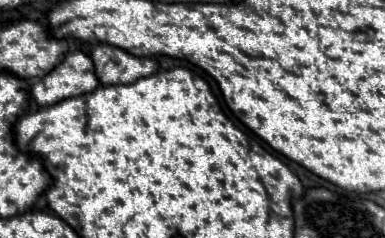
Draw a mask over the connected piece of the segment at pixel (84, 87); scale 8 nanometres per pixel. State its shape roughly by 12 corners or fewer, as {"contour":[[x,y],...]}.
{"contour":[[64,59],[30,97],[38,105],[84,95],[98,87],[92,59]]}

